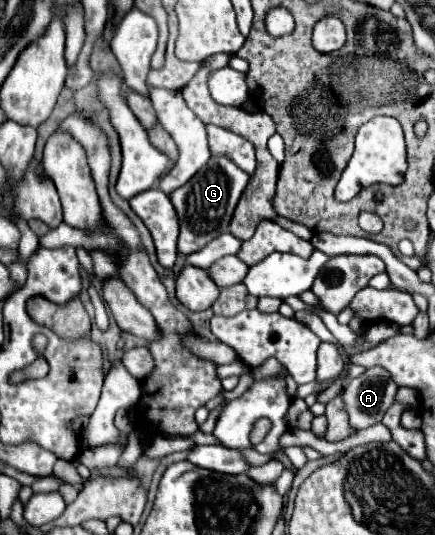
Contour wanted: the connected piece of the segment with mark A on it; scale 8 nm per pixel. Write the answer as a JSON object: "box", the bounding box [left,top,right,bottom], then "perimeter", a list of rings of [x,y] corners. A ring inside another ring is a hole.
{"box":[344,369,396,429],"perimeter":[[[366,369],[364,375],[350,379],[344,389],[346,409],[350,413],[350,425],[356,429],[380,423],[384,413],[396,401],[396,383],[390,381],[386,369]]]}

